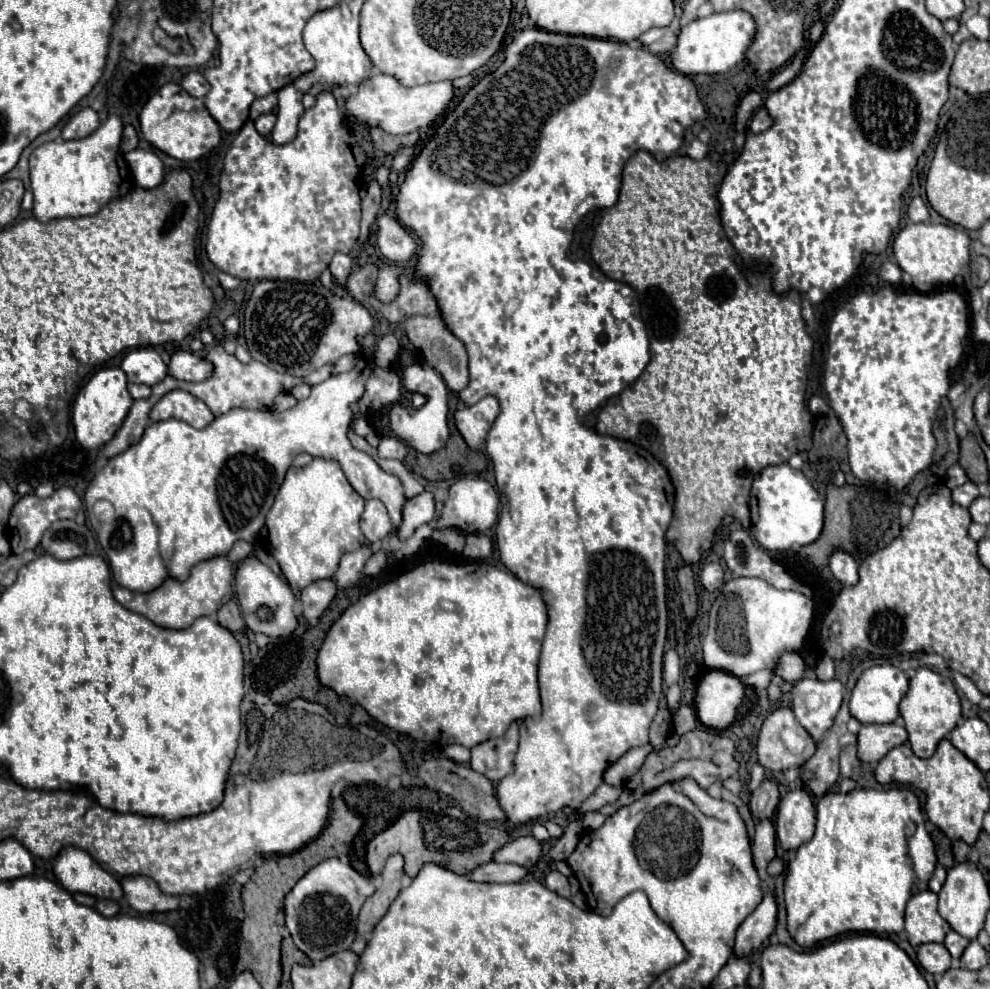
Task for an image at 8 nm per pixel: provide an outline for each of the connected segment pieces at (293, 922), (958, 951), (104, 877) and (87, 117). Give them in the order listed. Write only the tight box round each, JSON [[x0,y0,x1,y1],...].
[[284,858,376,960],[944,930,970,958],[54,848,124,902],[62,108,100,140]]

